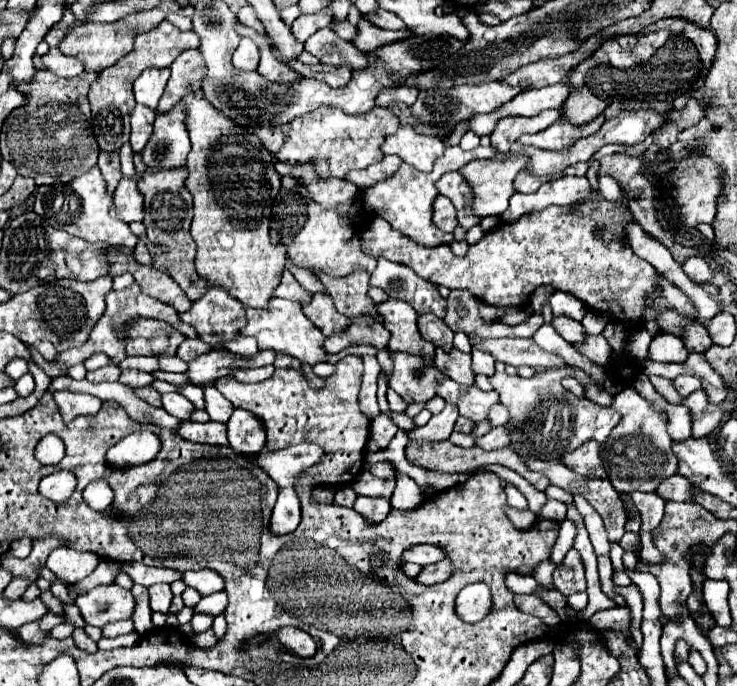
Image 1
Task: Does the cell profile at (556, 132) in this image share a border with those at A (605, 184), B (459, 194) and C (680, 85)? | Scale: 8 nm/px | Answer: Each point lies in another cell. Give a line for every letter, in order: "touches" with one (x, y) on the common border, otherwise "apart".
A: apart
B: apart
C: touches (580, 124)

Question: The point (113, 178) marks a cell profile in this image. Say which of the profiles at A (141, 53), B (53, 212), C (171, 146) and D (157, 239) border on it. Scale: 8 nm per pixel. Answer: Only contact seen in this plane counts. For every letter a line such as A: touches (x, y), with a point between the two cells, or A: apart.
A: touches (108, 152)
B: touches (104, 180)
C: apart
D: apart

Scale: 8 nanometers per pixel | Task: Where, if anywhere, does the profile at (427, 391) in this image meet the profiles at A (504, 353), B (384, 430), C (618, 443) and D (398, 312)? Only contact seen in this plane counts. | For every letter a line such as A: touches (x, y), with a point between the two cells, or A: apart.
A: apart
B: apart
C: apart
D: touches (411, 353)

